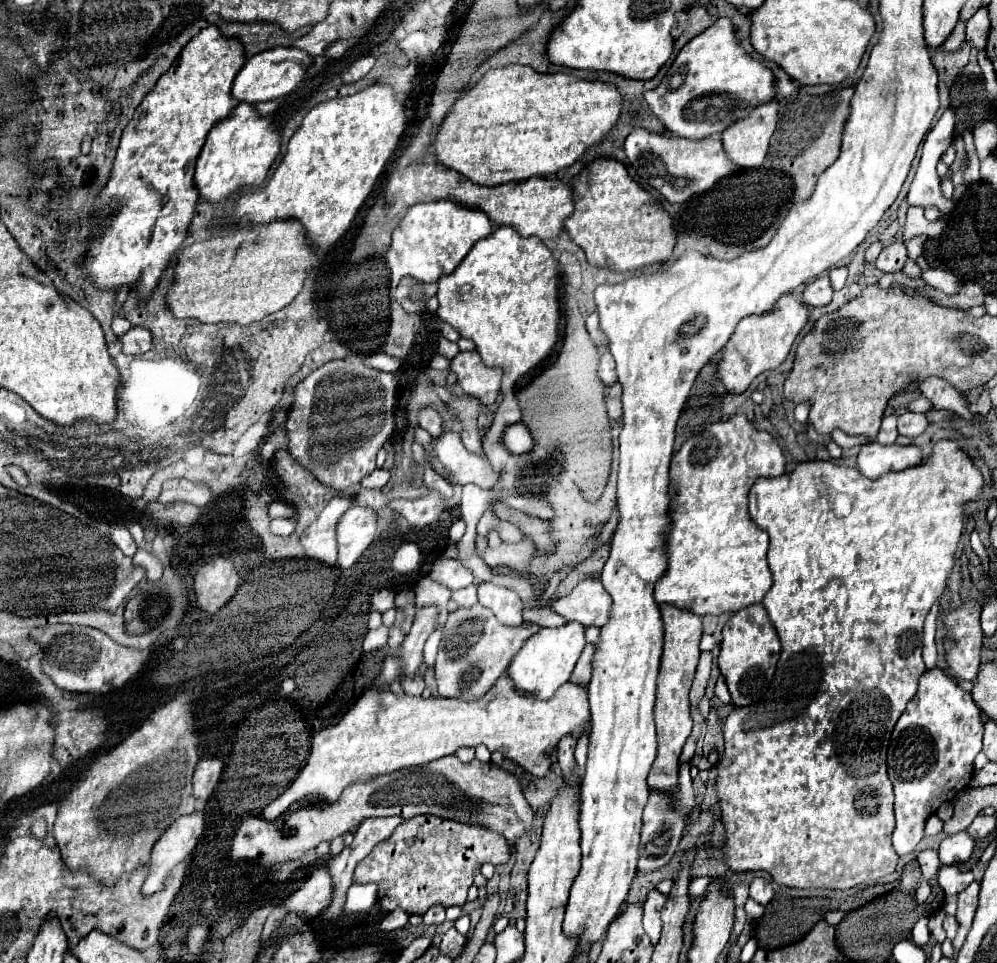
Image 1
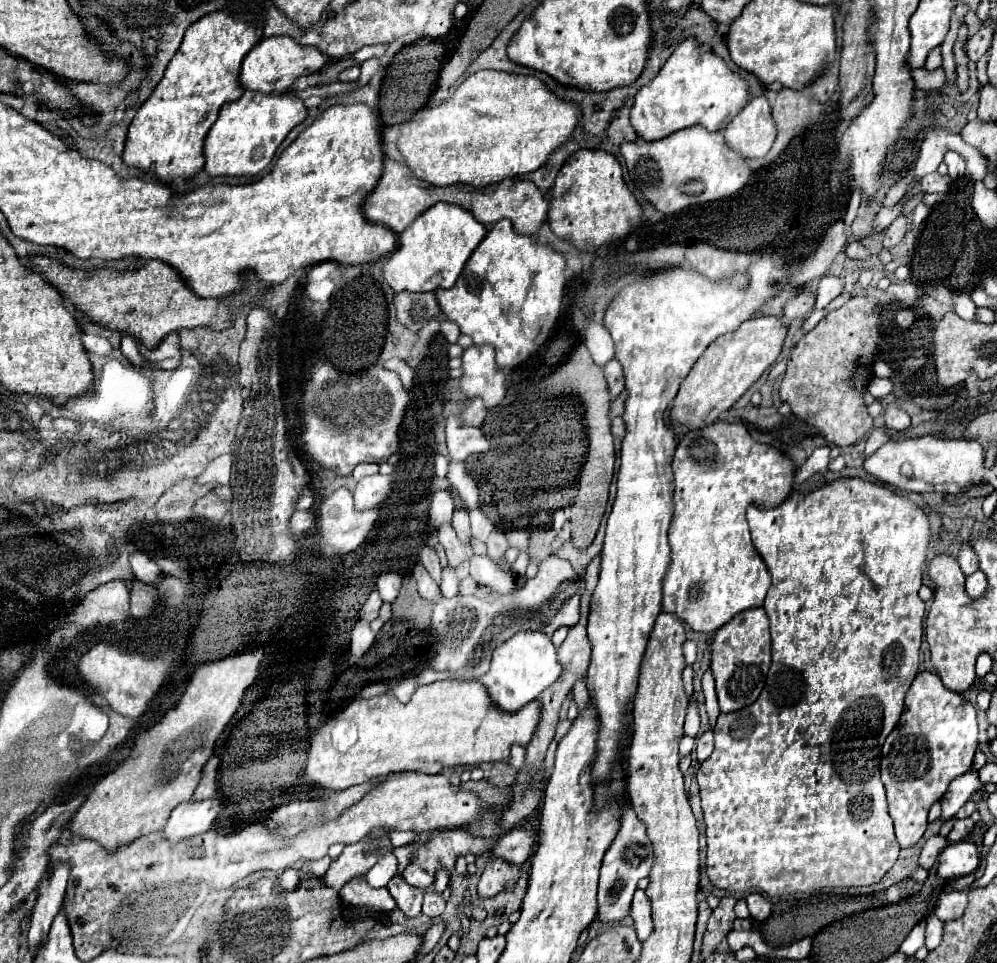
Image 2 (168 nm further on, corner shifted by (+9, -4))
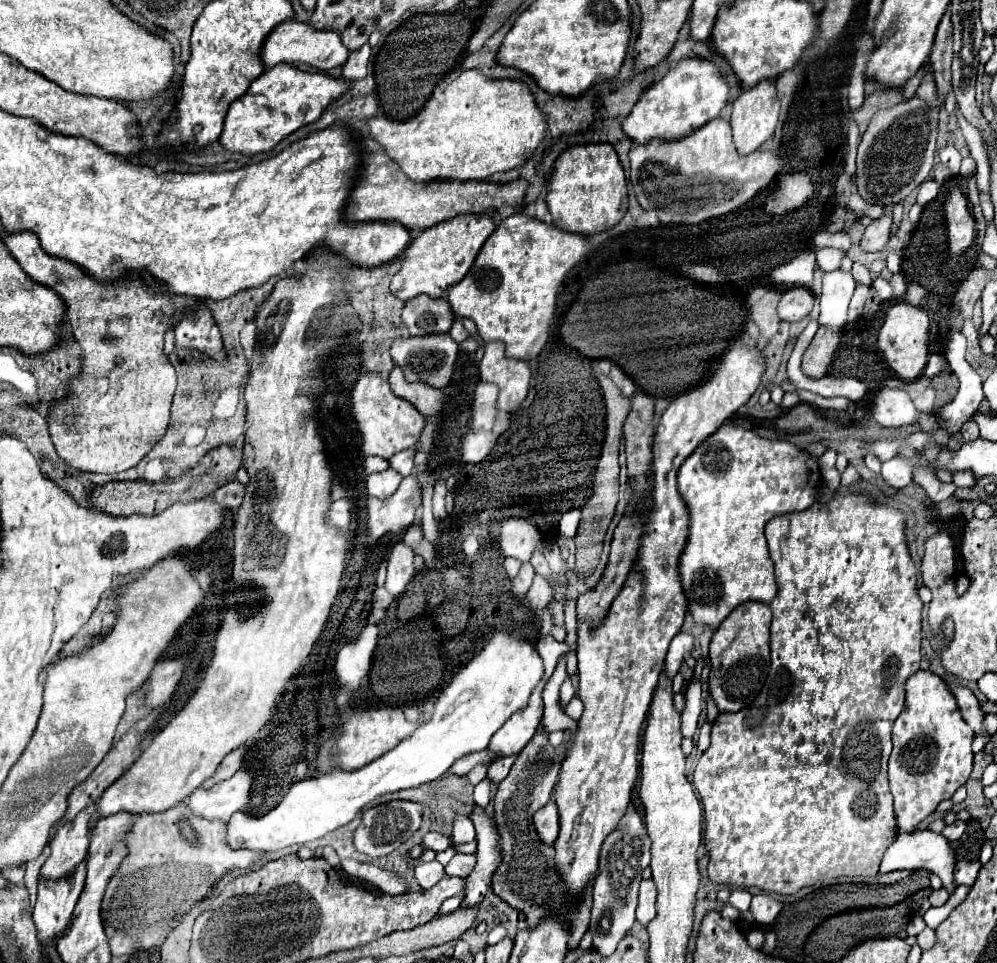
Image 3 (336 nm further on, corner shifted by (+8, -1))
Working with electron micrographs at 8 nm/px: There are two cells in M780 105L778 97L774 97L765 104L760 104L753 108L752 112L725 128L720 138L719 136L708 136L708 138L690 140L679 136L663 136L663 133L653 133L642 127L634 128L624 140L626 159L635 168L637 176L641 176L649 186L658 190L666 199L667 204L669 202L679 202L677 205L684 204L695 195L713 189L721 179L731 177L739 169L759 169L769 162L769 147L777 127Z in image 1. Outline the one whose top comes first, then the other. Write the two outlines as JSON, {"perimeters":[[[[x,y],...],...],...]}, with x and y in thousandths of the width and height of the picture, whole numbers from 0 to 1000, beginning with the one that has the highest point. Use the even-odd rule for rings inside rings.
{"perimeters":[[[[776,101],[771,106],[755,112],[754,116],[749,117],[748,120],[744,120],[727,133],[722,141],[727,161],[741,175],[761,175],[771,168],[771,153],[779,132],[782,109],[782,102]]],[[[639,132],[627,143],[626,157],[639,183],[643,183],[651,193],[660,197],[669,212],[686,212],[697,202],[715,196],[723,186],[733,184],[741,177],[727,161],[721,141],[692,145],[681,141],[665,141],[665,138],[655,138],[651,134]]]]}

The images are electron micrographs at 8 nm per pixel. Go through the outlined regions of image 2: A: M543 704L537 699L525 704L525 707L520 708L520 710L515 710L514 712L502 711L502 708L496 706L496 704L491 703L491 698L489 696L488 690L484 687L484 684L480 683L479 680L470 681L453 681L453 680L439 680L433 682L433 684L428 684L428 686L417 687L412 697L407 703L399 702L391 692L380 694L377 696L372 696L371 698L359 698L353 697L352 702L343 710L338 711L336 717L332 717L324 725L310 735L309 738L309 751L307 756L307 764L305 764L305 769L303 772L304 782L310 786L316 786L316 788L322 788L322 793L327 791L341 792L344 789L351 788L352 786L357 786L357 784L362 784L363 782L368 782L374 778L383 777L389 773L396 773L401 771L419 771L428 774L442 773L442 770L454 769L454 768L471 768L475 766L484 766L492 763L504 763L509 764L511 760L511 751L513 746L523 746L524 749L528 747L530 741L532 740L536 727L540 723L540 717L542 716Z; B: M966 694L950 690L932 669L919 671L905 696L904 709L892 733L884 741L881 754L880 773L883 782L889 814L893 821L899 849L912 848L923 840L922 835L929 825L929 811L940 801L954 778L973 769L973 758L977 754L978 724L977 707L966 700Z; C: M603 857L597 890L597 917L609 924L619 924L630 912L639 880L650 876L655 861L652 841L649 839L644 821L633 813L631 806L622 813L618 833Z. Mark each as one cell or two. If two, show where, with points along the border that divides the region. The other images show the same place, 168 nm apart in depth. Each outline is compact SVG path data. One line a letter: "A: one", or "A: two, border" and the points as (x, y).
A: one
B: one
C: one

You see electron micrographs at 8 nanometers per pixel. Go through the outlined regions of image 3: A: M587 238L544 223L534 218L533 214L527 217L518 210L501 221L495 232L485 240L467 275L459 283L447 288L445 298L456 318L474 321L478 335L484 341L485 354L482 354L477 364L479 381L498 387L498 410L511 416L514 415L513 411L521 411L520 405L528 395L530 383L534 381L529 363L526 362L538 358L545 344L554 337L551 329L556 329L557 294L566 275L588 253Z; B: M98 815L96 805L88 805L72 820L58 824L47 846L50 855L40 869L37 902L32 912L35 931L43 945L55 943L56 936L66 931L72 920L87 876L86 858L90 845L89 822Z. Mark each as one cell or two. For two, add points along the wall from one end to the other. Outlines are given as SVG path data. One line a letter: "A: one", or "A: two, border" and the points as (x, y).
A: two, border (484, 343), (490, 340), (500, 340), (505, 346), (504, 353), (507, 356), (526, 361)
B: two, border (85, 861), (83, 860), (66, 876), (58, 878), (40, 876)

